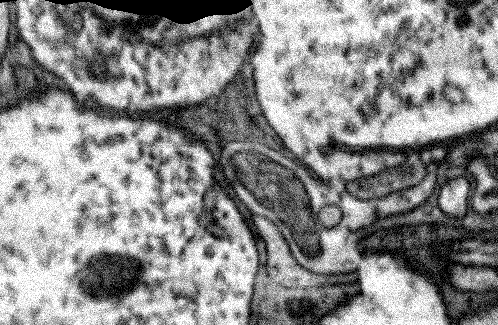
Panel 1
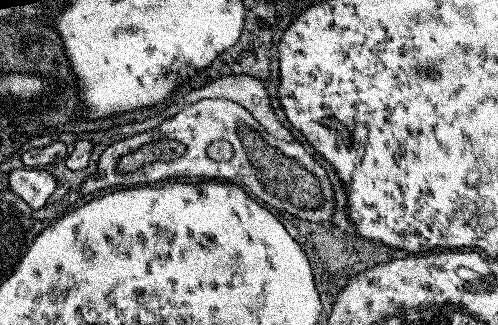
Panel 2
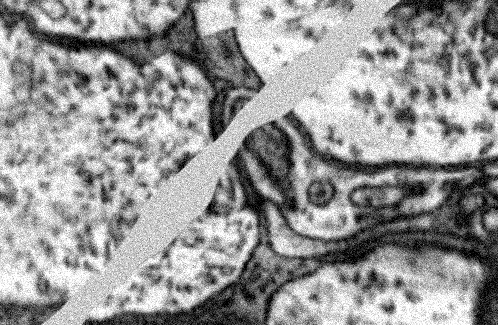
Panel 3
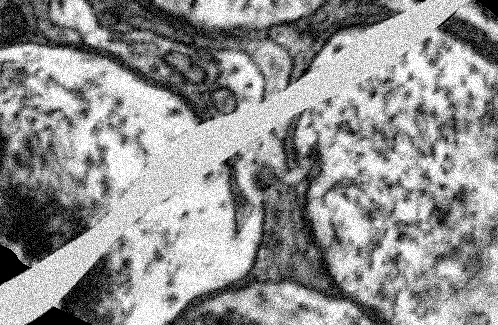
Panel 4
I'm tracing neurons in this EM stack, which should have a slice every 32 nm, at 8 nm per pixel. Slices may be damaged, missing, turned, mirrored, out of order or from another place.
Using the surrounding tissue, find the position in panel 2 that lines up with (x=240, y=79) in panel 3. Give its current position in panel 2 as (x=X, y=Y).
(x=306, y=225)

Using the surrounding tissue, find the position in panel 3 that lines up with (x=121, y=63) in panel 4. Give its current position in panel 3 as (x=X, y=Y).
(x=435, y=168)

